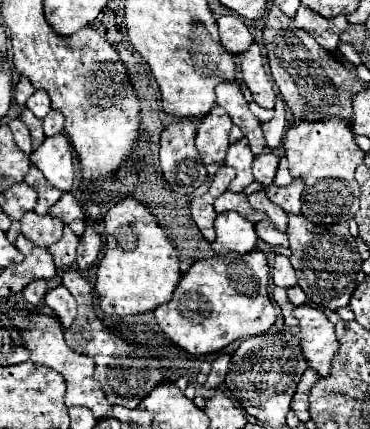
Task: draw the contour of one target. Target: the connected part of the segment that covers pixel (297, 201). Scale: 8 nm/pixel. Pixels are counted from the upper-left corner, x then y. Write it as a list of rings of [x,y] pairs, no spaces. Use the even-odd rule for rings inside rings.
[[[293,180],[291,186],[285,188],[277,188],[277,186],[267,186],[267,198],[277,204],[279,208],[283,208],[287,214],[299,214],[301,210],[301,192],[303,192],[303,182],[301,180]]]

